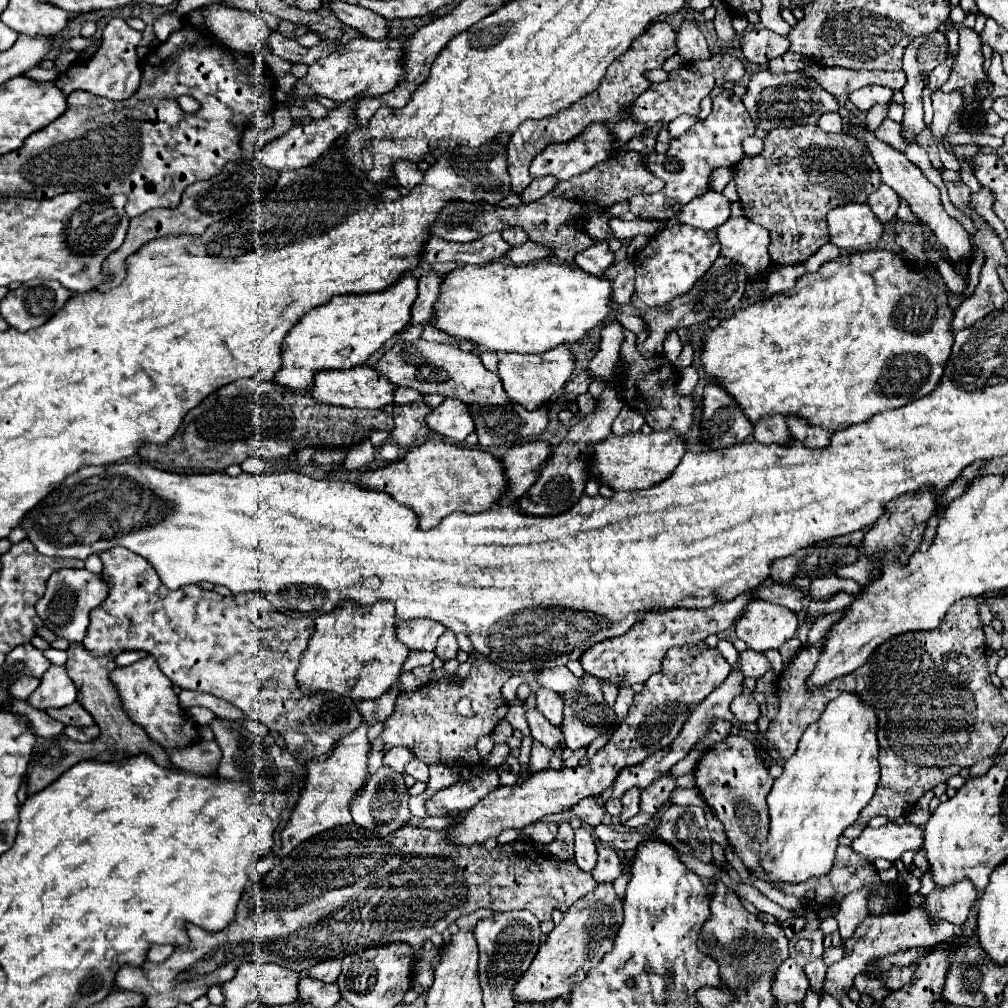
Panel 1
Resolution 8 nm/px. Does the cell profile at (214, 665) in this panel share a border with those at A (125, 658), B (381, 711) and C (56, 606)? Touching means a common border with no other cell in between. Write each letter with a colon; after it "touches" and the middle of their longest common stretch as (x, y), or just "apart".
A: touches (134, 650)
B: touches (358, 711)
C: touches (97, 605)

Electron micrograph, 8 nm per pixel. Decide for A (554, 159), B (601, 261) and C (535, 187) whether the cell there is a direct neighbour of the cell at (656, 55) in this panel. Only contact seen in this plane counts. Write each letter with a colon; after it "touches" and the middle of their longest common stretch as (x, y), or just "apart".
A: touches (572, 139)
B: apart
C: touches (526, 187)

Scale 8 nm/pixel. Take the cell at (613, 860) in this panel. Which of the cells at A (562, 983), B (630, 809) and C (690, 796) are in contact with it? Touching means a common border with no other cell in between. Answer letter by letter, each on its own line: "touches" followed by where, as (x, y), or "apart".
A: touches (605, 882)
B: apart
C: apart

